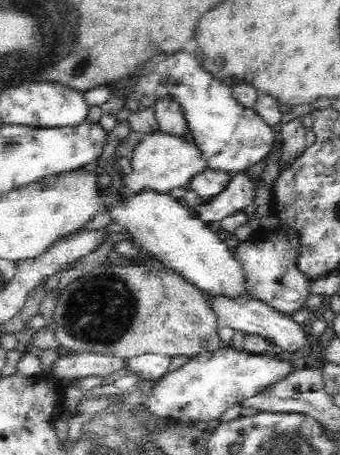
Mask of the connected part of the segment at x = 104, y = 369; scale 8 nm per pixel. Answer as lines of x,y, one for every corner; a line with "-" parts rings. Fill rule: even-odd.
60,352
60,357
52,366
55,378
64,381
87,378
87,376
109,376
112,372
125,368
126,359
111,355
93,354
88,352

